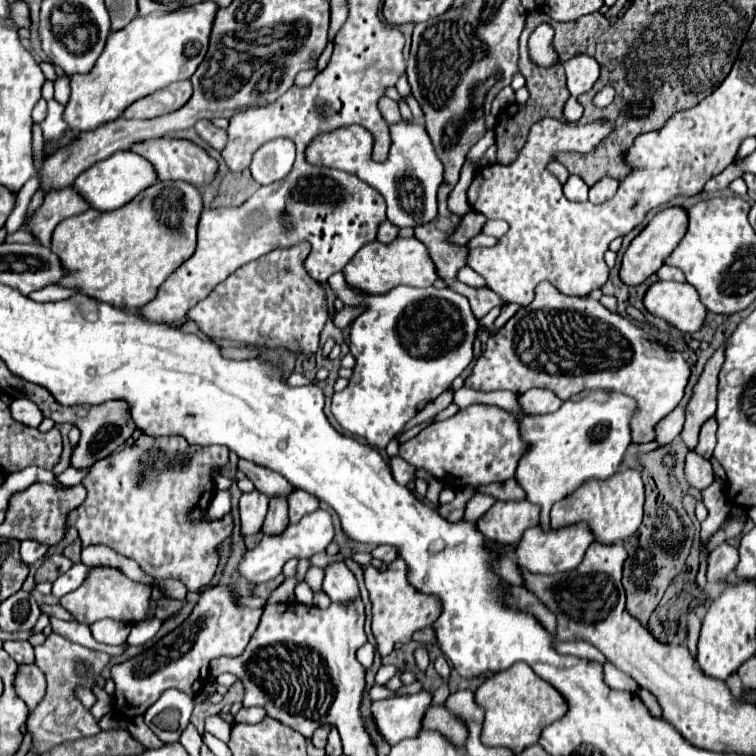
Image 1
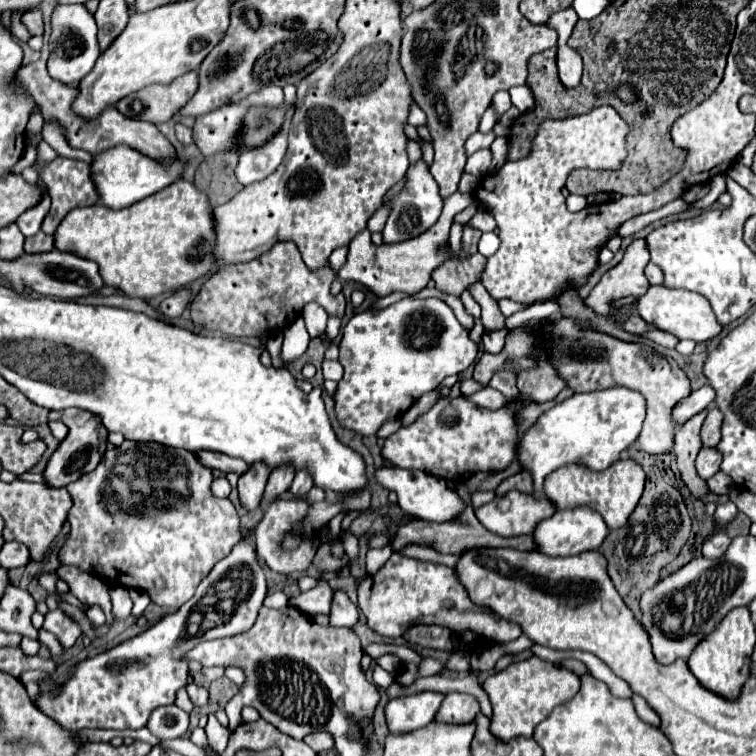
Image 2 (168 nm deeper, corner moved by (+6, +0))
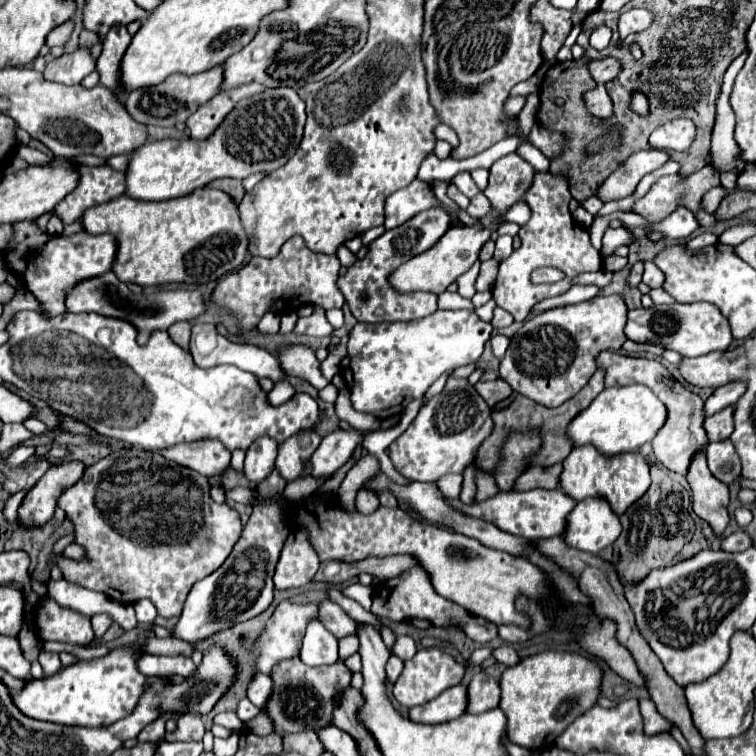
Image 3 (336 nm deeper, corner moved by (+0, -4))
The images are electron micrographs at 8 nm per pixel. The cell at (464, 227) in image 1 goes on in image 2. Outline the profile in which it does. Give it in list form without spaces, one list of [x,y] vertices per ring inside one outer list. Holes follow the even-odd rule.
[[[469,226],[463,228],[463,246],[465,246],[465,250],[467,250],[469,254],[475,254],[475,252],[477,252],[479,238],[481,238],[481,232],[479,232],[479,230],[469,228]]]

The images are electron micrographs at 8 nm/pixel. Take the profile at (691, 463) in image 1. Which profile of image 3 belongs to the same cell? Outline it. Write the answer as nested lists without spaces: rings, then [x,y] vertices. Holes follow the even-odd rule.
[[[721,440],[721,442],[709,444],[707,446],[707,462],[709,462],[711,474],[725,484],[735,482],[741,474],[739,456],[735,454],[731,440]]]

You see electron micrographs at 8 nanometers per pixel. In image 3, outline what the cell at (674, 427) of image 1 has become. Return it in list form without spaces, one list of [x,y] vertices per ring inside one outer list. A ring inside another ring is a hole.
[[[731,382],[729,386],[717,388],[705,402],[705,416],[711,416],[713,412],[719,412],[725,406],[731,406],[737,402],[737,398],[745,392],[745,384]]]

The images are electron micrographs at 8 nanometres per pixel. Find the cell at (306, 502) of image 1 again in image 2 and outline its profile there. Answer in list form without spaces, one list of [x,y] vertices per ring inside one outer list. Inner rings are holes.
[[[299,470],[299,472],[295,472],[295,480],[293,480],[293,484],[291,484],[291,492],[297,494],[299,498],[303,498],[303,494],[309,492],[311,484],[313,484],[311,474],[309,474],[307,470]]]

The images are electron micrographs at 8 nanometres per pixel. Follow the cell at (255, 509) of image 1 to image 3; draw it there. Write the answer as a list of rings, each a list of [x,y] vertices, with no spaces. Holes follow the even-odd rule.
[[[259,438],[247,450],[245,456],[245,478],[255,486],[261,484],[275,468],[277,458],[277,442],[271,438]]]

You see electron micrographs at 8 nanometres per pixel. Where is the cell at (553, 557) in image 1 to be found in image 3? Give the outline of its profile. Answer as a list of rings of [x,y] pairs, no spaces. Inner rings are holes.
[[[585,498],[569,512],[563,542],[571,548],[599,554],[621,534],[619,516],[613,514],[605,498]]]

